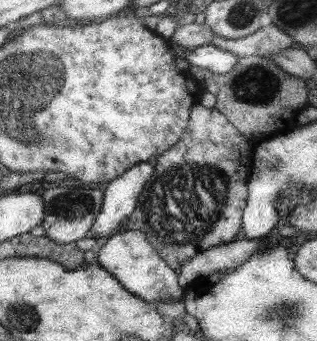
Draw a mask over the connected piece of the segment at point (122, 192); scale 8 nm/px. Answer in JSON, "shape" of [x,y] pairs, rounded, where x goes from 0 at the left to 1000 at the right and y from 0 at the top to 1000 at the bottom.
{"shape":[[[479,472],[404,490],[372,522],[325,543],[325,584],[303,639],[281,669],[281,692],[306,704],[303,727],[341,695],[385,672],[397,642],[426,616],[454,534],[479,516]]]}

